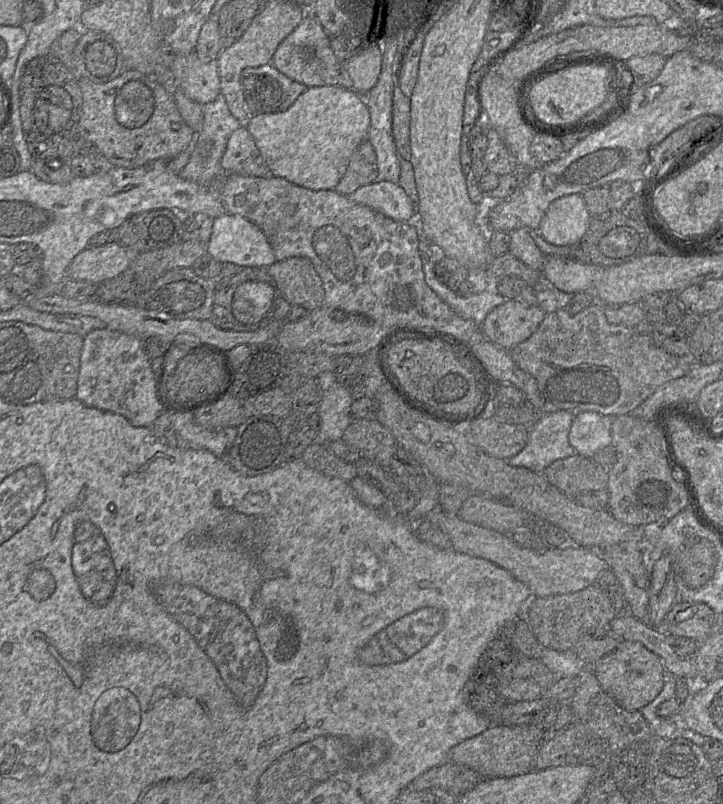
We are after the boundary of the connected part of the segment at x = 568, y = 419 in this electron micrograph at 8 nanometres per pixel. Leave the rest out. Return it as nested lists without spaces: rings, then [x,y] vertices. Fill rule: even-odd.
[[[570,411],[541,413],[537,422],[528,430],[527,444],[523,450],[506,461],[512,466],[524,467],[542,473],[554,461],[576,455],[575,449],[569,442],[574,416],[575,413]]]

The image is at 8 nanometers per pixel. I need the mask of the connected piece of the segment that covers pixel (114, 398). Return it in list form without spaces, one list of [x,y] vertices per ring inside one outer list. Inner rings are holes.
[[[107,327],[89,332],[83,342],[76,398],[89,407],[120,414],[135,427],[151,426],[162,413],[162,407],[155,396],[155,375],[143,341]]]

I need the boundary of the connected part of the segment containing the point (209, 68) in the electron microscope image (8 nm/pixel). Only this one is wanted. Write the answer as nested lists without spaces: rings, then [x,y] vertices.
[[[194,51],[186,56],[174,56],[171,71],[174,86],[200,105],[214,101],[221,93],[217,60],[203,62]]]

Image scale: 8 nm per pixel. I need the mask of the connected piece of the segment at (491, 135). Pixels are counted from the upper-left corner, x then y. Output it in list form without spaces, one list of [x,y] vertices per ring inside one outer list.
[[[489,129],[487,140],[488,145],[484,155],[487,171],[498,176],[505,176],[519,167],[516,158],[495,129]]]

